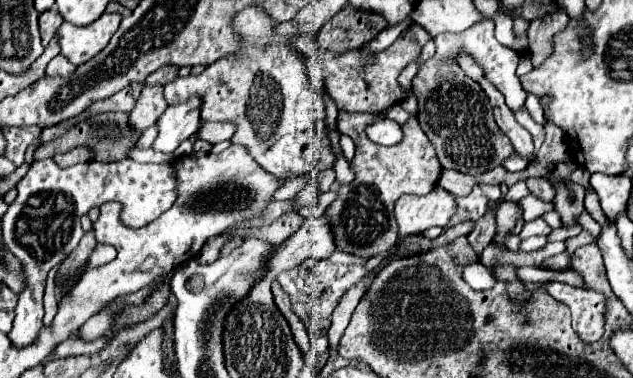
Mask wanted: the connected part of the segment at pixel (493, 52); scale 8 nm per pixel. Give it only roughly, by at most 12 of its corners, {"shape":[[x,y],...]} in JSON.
{"shape":[[494,20],[436,36],[438,60],[460,50],[482,64],[512,112],[528,94],[516,66],[520,54],[494,38]]}

